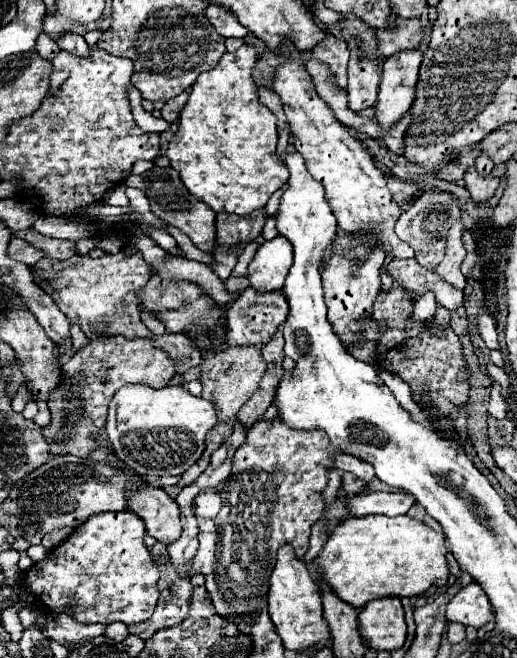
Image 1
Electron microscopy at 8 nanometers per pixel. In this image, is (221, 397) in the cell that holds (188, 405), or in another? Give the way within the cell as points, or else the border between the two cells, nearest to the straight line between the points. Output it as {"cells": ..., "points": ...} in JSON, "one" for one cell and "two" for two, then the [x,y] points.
{"cells":"two","points":[[199,459],[203,455],[203,452],[206,448],[206,435],[215,427],[215,424],[217,424],[217,413],[214,404],[210,400],[201,397]]}

